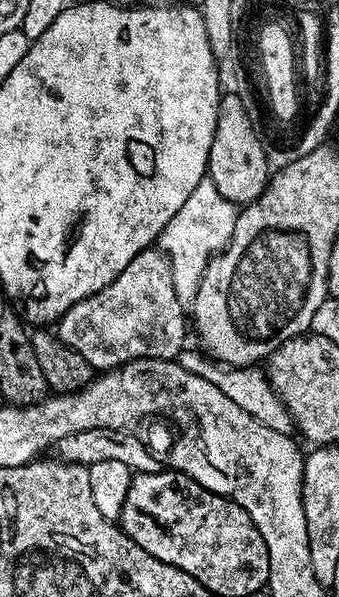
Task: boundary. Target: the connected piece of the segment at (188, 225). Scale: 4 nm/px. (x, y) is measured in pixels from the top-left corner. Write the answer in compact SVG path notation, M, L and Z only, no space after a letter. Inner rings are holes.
M206 177L198 181L194 193L186 197L186 205L182 205L182 209L178 209L174 217L170 217L166 229L160 234L158 247L170 261L174 277L174 293L178 293L178 301L185 309L195 304L198 285L202 281L204 270L208 268L208 262L213 255L223 251L224 246L230 241L237 214L237 204L222 197L214 181Z

